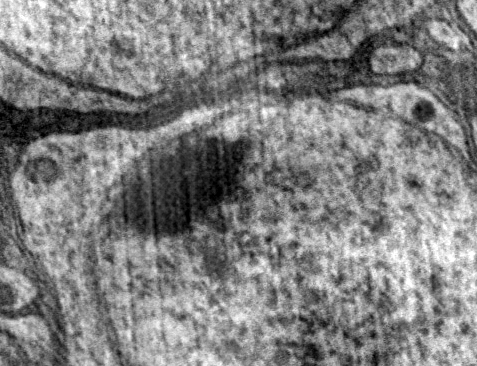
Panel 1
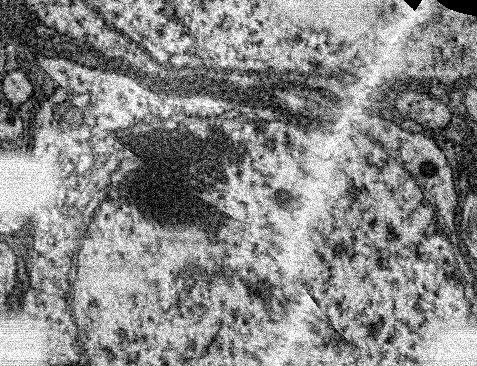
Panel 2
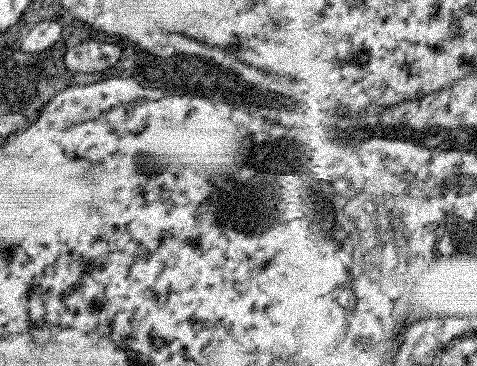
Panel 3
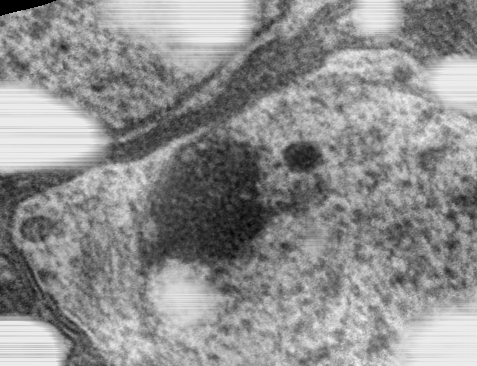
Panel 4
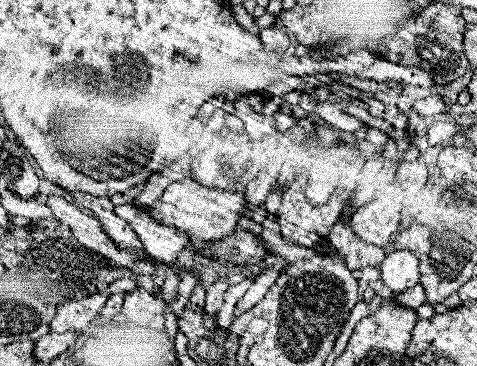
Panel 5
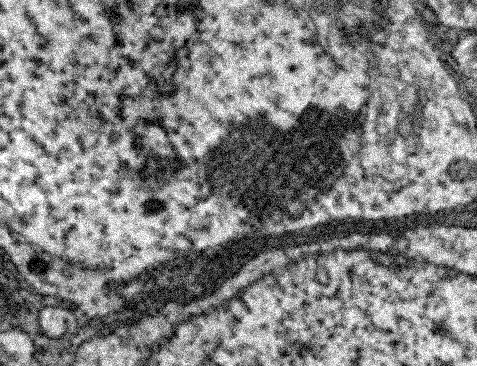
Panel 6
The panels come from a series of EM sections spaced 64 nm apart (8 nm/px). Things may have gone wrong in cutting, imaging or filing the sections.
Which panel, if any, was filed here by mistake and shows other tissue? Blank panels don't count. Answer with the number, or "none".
5

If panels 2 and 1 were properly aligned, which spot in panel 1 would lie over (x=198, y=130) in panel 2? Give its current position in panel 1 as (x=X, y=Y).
(x=199, y=146)

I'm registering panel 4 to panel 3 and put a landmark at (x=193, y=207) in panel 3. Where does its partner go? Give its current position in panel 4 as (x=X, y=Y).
(x=275, y=212)

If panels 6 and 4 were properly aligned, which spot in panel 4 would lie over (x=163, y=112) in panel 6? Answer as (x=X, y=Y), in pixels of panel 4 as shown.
(x=315, y=251)

